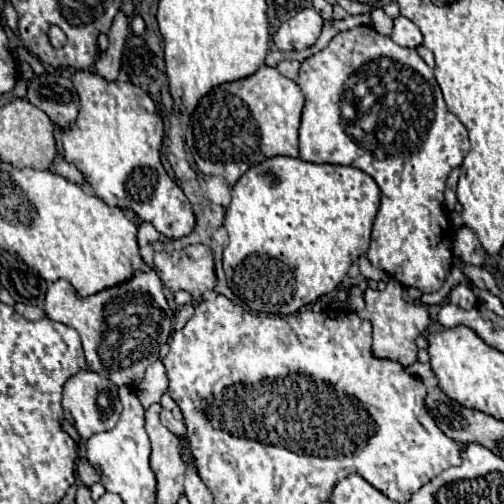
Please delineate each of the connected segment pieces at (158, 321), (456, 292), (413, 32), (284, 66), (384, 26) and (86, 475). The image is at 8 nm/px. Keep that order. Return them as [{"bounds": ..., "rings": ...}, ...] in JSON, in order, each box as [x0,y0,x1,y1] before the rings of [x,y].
[{"bounds":[44,269,172,387],"rings":[[[154,269],[142,271],[120,287],[104,289],[92,297],[80,297],[64,279],[54,281],[48,285],[44,309],[52,321],[78,331],[88,367],[94,373],[106,371],[106,377],[116,387],[140,385],[148,365],[158,361],[160,347],[172,329],[172,309],[168,309],[160,277]]]},{"bounds":[448,283,478,309],"rings":[[[458,283],[450,291],[448,301],[454,303],[454,305],[458,305],[458,307],[462,307],[462,309],[472,309],[472,307],[478,305],[478,297],[472,293],[472,289],[470,289],[468,283]]]},{"bounds":[390,17,424,49],"rings":[[[406,17],[394,19],[394,31],[392,31],[390,39],[396,41],[396,45],[408,47],[408,49],[416,49],[416,47],[420,47],[424,43],[420,29]]]},{"bounds":[276,61,300,79],"rings":[[[282,61],[282,63],[278,63],[278,67],[276,67],[284,77],[288,77],[288,79],[296,79],[298,77],[298,69],[300,69],[300,63],[298,61]]]},{"bounds":[372,9,390,35],"rings":[[[374,9],[372,11],[372,27],[382,33],[382,35],[388,35],[390,33],[390,27],[388,27],[388,15],[382,11],[382,9]]]},{"bounds":[76,457,100,485],"rings":[[[80,457],[80,459],[78,459],[78,463],[76,463],[76,473],[78,473],[78,477],[80,477],[80,481],[82,481],[84,485],[92,485],[92,483],[100,481],[100,477],[96,475],[96,471],[92,469],[92,465],[88,463],[86,457]]]}]

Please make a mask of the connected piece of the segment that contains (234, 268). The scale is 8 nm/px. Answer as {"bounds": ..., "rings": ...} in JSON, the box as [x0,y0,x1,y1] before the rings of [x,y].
{"bounds":[224,157,380,315],"rings":[[[272,157],[262,161],[260,165],[250,167],[232,187],[232,203],[226,209],[226,221],[224,227],[228,231],[228,245],[224,247],[224,273],[228,279],[228,285],[232,289],[232,293],[242,299],[252,311],[260,311],[260,313],[278,313],[278,315],[290,315],[296,313],[300,307],[314,303],[318,297],[332,293],[342,279],[346,277],[348,269],[352,263],[358,261],[358,257],[362,257],[368,251],[370,245],[370,231],[372,231],[372,223],[374,217],[378,213],[380,207],[380,189],[376,185],[376,181],[366,175],[364,171],[356,169],[356,167],[344,167],[344,165],[318,165],[318,163],[308,163],[302,159],[294,159],[294,157]]]}

